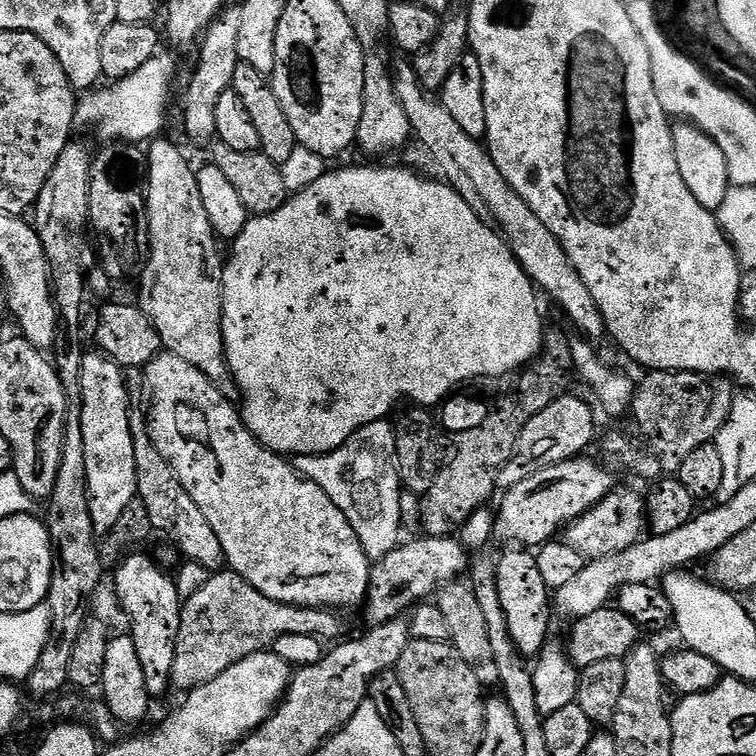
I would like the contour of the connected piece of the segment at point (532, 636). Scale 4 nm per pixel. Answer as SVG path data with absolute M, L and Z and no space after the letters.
M520 546L509 549L509 552L502 553L496 560L498 598L502 601L506 626L510 630L510 638L514 640L514 646L518 646L526 658L535 658L550 640L548 627L552 624L552 612L554 613L550 603L550 589L546 582L542 582L542 573L539 572L538 562L531 551Z

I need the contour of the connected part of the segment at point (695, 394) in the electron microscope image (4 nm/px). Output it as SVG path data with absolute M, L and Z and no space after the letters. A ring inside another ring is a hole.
M649 371L645 376L648 377L636 384L630 417L648 448L636 448L630 437L612 432L604 440L603 459L642 478L656 480L677 473L686 455L698 450L698 446L715 441L719 430L730 418L731 406L738 392L733 381L726 376L654 371Z

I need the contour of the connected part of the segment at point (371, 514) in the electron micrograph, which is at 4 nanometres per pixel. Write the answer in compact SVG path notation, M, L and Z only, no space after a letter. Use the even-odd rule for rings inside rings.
M387 419L378 422L370 422L352 435L345 444L338 446L338 450L327 452L321 456L294 456L290 463L301 476L308 480L313 480L318 487L327 494L330 502L346 514L354 534L359 538L364 553L368 555L369 561L375 562L382 559L390 550L394 550L396 545L401 543L400 536L400 474L394 455L396 446L396 433L393 425Z

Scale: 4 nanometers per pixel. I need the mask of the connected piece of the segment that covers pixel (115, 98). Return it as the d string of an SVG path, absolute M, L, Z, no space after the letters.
M163 52L150 57L134 74L108 86L112 88L101 87L81 95L76 106L76 124L96 128L104 142L148 142L159 137L168 112L168 95L176 80L176 60L170 53Z

